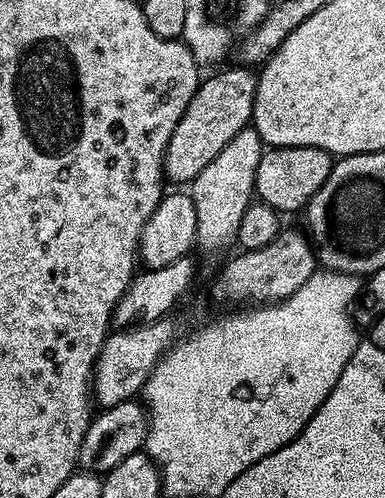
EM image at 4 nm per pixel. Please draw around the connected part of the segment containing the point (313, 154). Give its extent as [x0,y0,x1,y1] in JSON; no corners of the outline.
[254,146,334,214]

